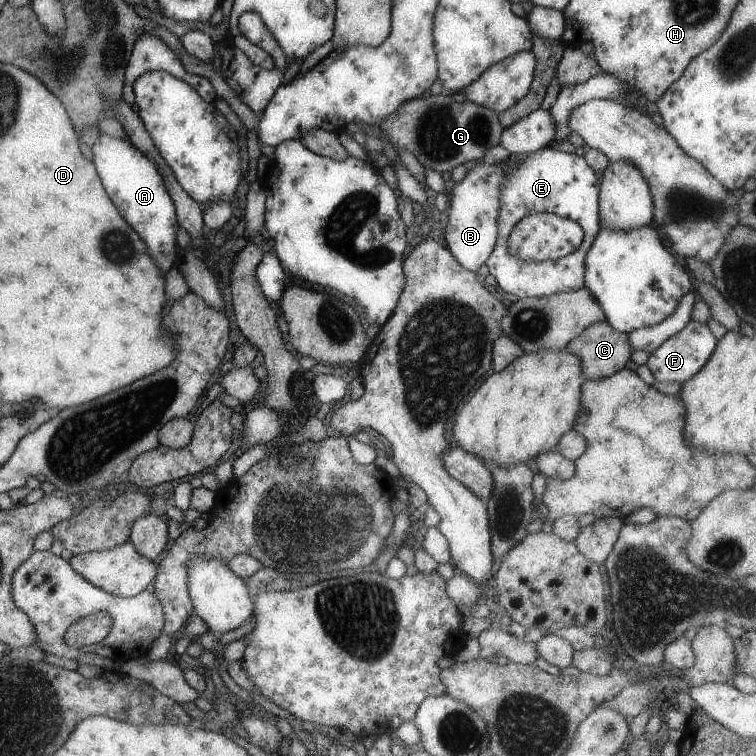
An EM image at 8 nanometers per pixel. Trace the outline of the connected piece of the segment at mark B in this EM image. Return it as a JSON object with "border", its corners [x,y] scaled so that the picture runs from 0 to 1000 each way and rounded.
{"border":[[[669,213],[649,218],[632,217],[608,241],[602,241],[598,251],[591,255],[595,280],[591,308],[585,320],[616,357],[630,361],[653,331],[659,307],[660,259],[671,235],[669,228]]]}

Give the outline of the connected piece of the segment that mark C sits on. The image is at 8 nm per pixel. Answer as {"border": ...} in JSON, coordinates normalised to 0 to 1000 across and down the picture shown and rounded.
{"border":[[[802,423],[774,434],[746,463],[769,474],[770,495],[783,504],[823,489],[839,466],[831,443],[812,437]]]}

